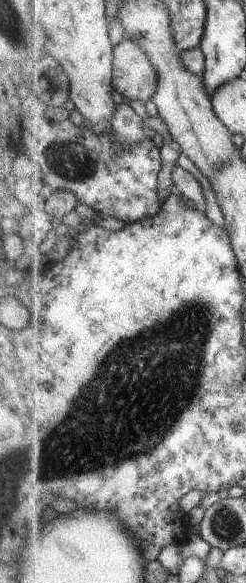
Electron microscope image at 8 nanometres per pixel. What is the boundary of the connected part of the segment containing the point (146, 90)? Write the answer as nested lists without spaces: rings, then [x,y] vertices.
[[[125,38],[114,47],[113,85],[128,103],[151,101],[154,96],[158,71],[150,57],[134,41]]]

